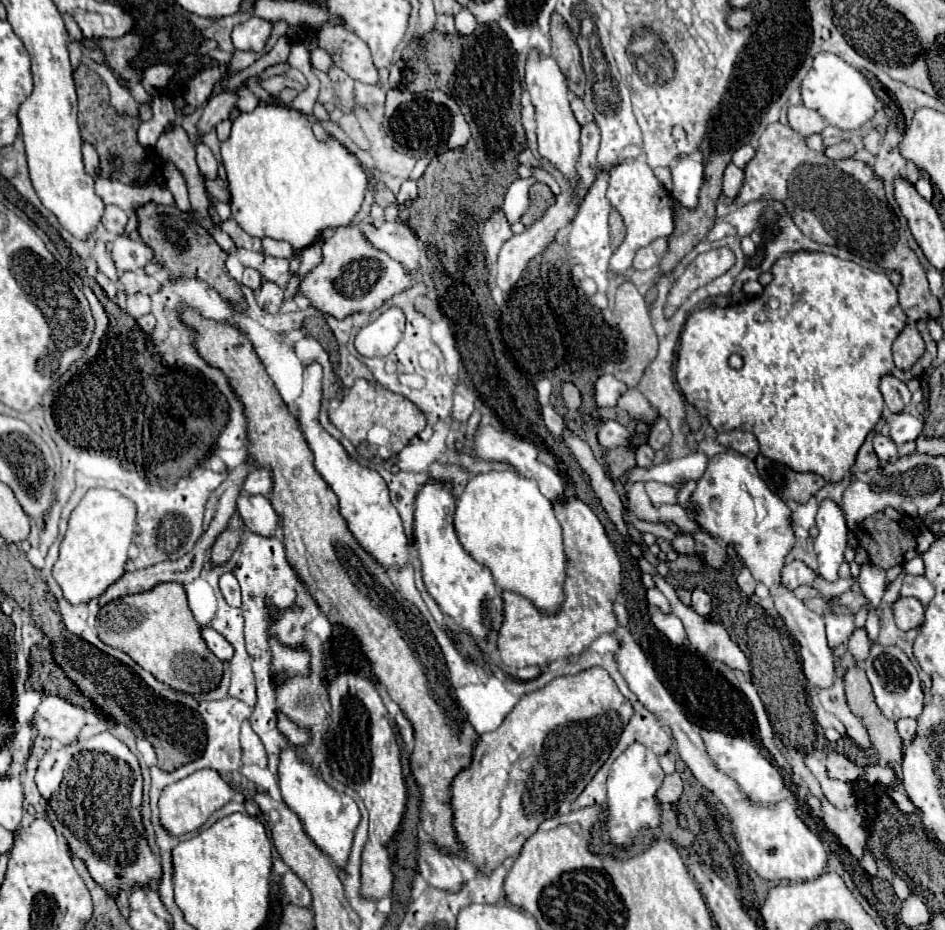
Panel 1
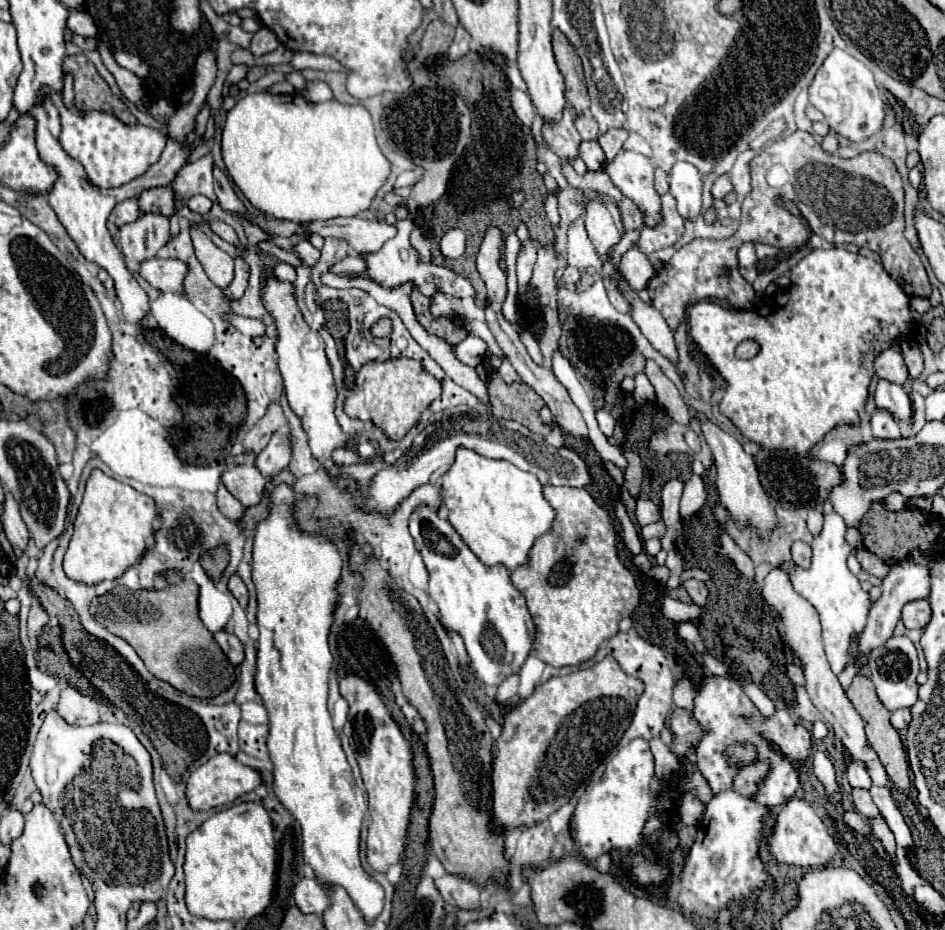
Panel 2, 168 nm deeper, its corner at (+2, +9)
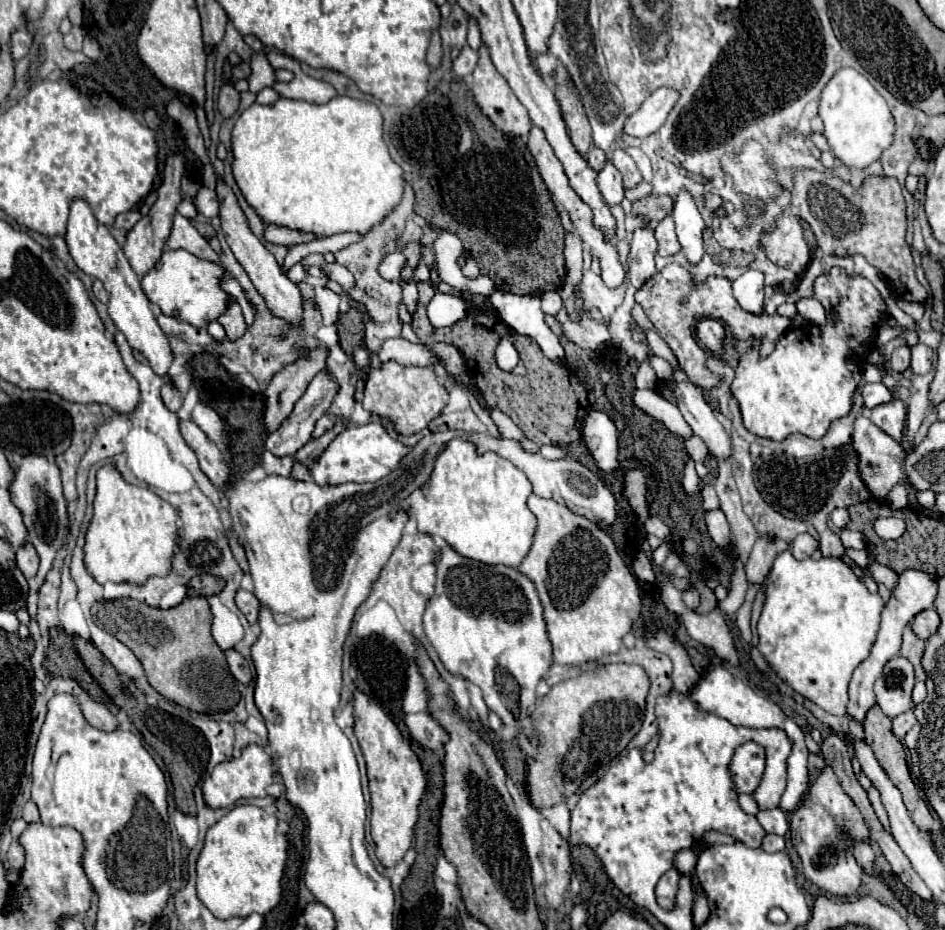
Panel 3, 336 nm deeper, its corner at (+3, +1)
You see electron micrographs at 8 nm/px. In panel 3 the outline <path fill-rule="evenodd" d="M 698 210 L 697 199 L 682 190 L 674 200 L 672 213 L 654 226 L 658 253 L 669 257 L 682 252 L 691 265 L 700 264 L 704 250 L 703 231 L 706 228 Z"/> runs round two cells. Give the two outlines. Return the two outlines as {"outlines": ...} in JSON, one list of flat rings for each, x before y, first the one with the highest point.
{"outlines":[[[682,190,674,200,672,209,676,234,682,253,691,265,700,264,704,250,703,231,706,228,698,210,697,199]],[[667,215,654,226,654,234,658,241,658,253,661,257,669,257,669,255,682,252,672,215]]]}

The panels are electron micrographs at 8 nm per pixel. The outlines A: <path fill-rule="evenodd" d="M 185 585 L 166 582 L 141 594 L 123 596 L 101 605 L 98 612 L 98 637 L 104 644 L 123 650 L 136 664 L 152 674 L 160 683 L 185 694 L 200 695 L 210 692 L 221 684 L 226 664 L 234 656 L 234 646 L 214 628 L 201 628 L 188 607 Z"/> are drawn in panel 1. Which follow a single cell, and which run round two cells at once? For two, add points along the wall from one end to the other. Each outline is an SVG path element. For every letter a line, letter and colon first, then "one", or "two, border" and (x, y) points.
A: two, border (201, 628), (200, 636), (207, 647), (225, 664)

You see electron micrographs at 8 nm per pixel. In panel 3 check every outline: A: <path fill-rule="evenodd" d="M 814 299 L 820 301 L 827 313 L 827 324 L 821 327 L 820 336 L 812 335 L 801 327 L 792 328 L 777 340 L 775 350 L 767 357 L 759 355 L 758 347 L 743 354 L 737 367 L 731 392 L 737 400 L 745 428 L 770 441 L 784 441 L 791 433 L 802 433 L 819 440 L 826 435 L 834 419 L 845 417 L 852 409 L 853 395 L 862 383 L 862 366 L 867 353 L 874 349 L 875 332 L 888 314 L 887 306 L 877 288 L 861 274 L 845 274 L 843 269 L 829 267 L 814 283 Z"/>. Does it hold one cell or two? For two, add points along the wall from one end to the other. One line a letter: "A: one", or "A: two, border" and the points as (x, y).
A: one

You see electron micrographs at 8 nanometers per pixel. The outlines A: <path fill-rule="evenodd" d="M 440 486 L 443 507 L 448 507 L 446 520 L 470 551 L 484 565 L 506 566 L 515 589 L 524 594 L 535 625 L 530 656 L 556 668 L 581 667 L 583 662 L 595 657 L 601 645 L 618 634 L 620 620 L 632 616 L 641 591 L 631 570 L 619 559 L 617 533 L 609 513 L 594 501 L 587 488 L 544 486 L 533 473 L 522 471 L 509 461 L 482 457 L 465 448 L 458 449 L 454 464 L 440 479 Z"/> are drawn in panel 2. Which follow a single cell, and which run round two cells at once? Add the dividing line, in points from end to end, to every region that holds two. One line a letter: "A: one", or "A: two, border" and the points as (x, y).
A: two, border (543, 485), (543, 496), (555, 512), (551, 528), (531, 548), (528, 563), (510, 571)

